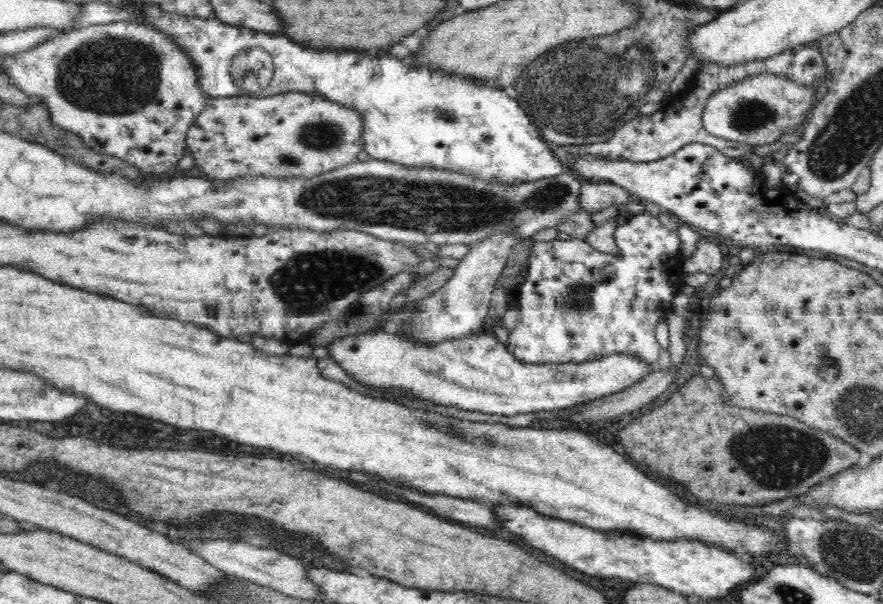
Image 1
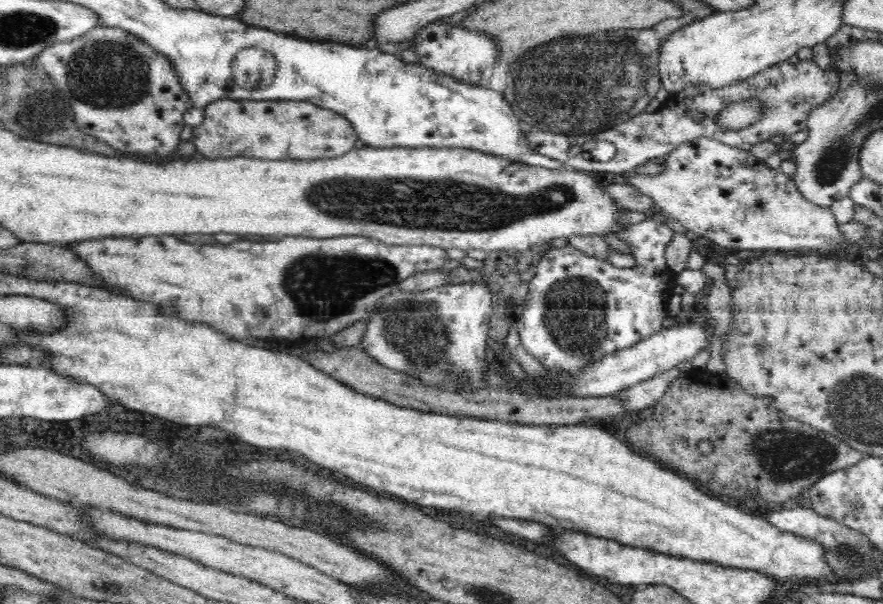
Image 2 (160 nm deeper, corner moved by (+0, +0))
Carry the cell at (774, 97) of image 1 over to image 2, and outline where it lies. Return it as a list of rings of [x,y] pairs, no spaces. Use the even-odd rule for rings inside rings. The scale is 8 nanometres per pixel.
[[[757,98],[744,100],[744,102],[736,102],[736,104],[730,104],[724,110],[720,110],[716,121],[724,129],[749,127],[760,118],[764,109]]]

